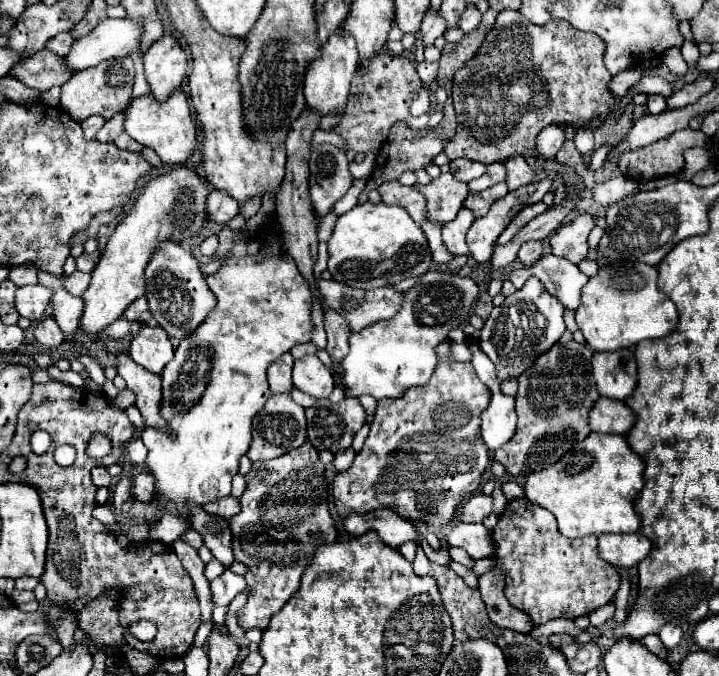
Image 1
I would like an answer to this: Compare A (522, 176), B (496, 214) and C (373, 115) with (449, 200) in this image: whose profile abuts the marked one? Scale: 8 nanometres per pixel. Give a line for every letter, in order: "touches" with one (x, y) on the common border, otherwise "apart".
A: apart
B: apart
C: apart

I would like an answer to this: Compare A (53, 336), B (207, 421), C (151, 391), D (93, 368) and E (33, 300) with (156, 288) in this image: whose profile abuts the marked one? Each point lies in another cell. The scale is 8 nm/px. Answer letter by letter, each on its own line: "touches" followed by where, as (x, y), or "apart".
A: apart
B: touches (208, 312)
C: apart
D: apart
E: apart

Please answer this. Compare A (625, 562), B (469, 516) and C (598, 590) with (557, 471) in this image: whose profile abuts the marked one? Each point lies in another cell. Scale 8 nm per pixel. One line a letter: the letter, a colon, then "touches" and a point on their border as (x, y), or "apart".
A: touches (619, 532)
B: apart
C: touches (556, 521)

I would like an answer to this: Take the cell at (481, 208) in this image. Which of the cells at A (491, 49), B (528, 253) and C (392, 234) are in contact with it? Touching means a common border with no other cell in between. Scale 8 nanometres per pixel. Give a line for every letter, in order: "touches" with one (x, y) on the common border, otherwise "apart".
A: apart
B: apart
C: apart

